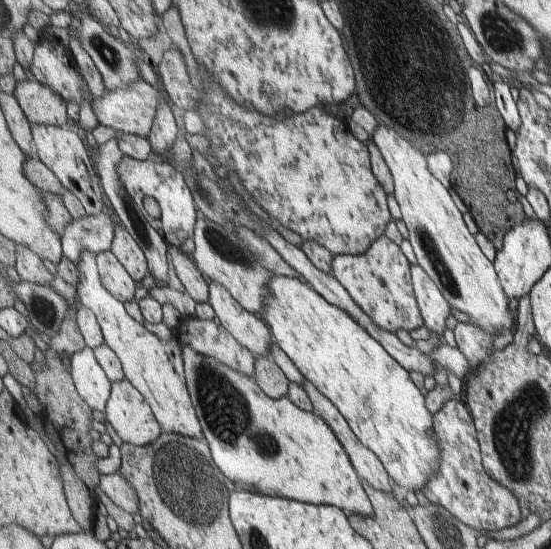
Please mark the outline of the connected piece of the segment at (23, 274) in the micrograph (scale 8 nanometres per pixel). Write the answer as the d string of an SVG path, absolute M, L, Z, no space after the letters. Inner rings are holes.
M26 245L16 247L16 265L20 279L37 285L49 286L55 275L45 267L43 258Z

